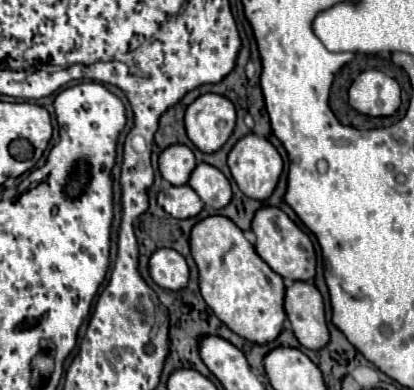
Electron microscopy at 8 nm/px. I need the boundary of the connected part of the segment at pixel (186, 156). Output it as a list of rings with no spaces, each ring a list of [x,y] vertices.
[[[169,145],[159,155],[159,171],[171,185],[185,185],[195,165],[193,151],[187,145]]]

